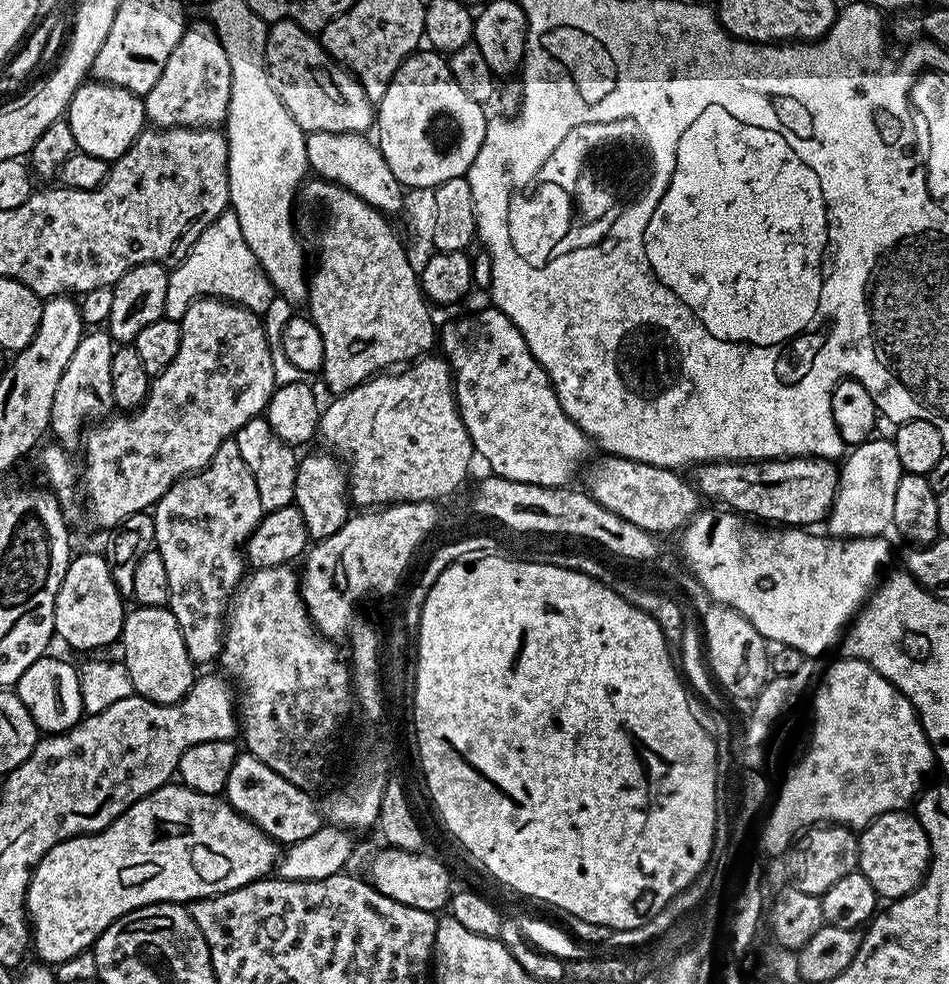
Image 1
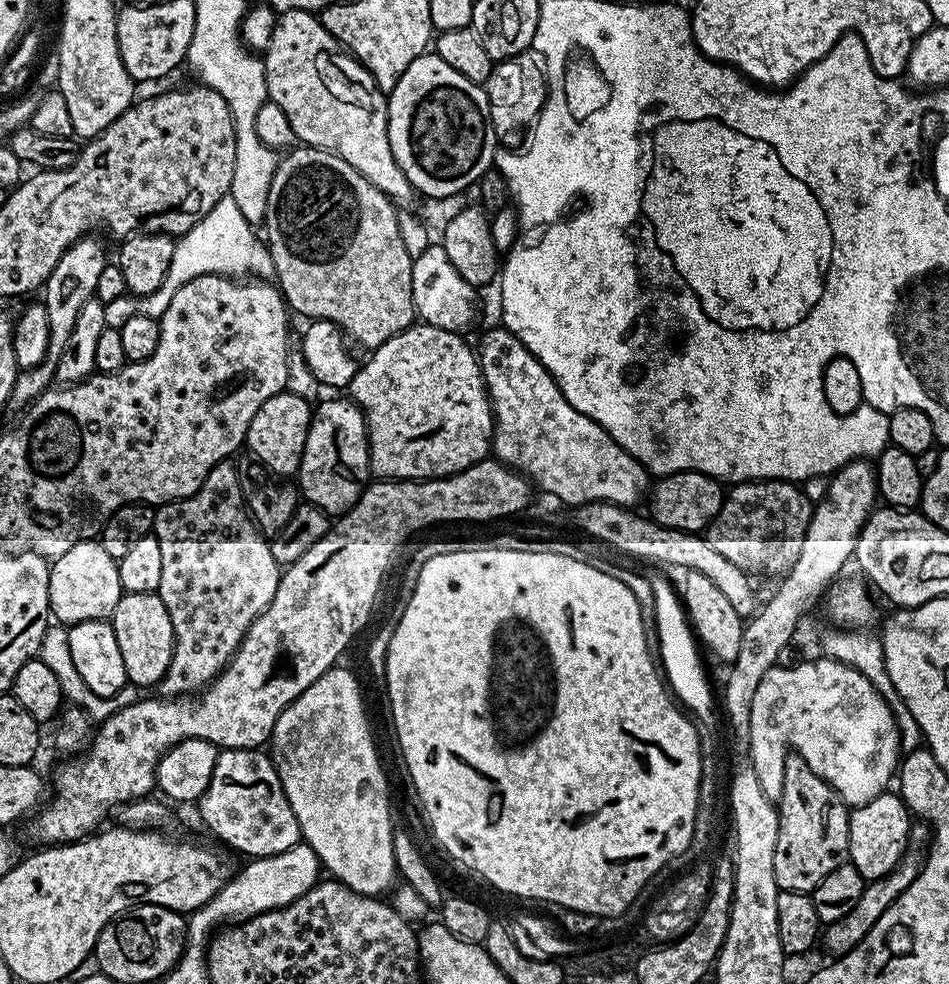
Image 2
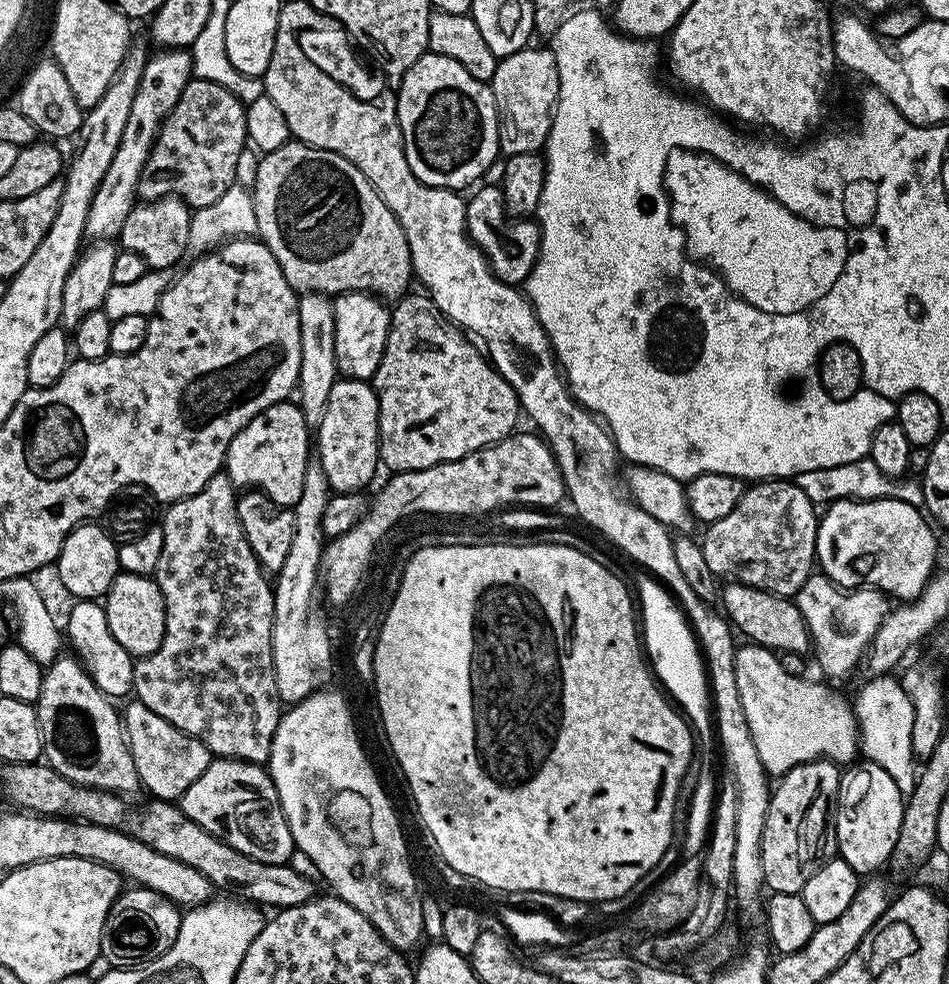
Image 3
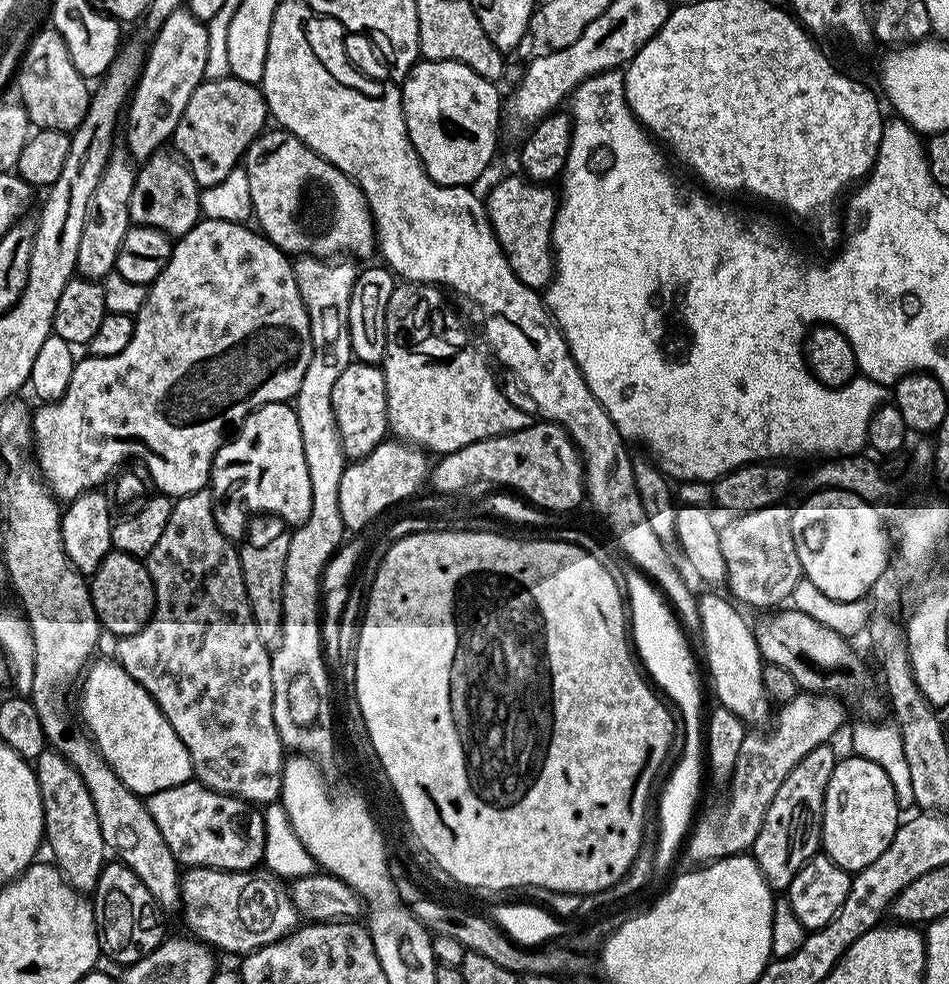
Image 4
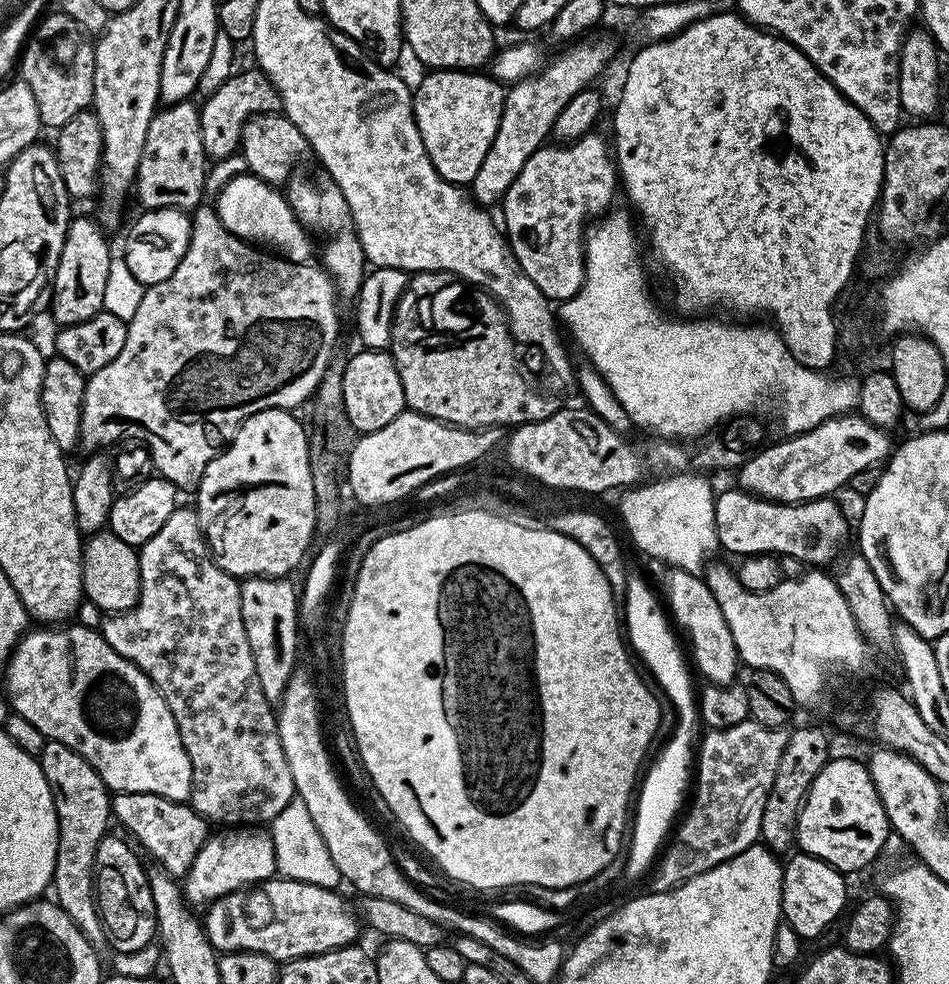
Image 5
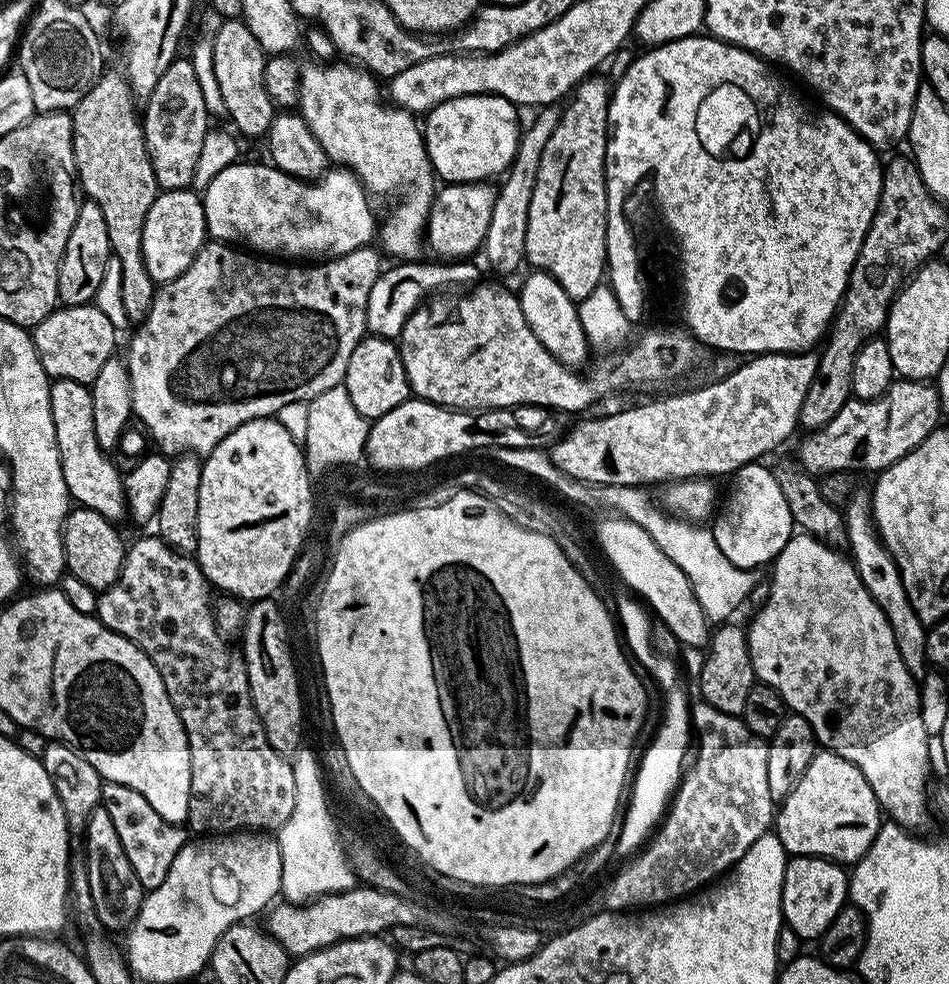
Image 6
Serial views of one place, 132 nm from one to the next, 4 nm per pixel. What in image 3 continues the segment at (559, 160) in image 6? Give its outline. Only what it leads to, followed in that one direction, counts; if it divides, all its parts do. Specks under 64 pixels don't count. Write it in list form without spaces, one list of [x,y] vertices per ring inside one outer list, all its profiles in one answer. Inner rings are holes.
[[[495,183],[479,188],[475,189],[477,192],[472,197],[467,197],[464,205],[468,236],[478,245],[493,274],[503,284],[523,285],[540,256],[540,225],[532,218],[511,218],[504,205],[501,189]]]

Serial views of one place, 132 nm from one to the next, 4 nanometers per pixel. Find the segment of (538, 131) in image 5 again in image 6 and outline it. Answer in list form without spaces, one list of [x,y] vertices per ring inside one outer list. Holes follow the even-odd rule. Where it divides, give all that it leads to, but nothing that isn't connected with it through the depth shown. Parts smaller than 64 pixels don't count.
[[[488,182],[441,187],[432,201],[432,209],[428,211],[427,247],[433,248],[440,255],[437,257],[448,262],[471,257],[468,256],[471,252],[479,253],[490,227],[496,193],[497,189]]]

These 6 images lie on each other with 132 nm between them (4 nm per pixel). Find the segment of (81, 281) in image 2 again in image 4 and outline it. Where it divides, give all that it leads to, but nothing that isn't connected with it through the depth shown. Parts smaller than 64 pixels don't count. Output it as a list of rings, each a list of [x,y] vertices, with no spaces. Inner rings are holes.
[[[187,7],[174,10],[174,14],[170,14],[170,18],[166,18],[162,22],[162,26],[155,29],[153,36],[156,37],[152,40],[152,49],[149,52],[147,49],[146,55],[143,57],[142,67],[126,110],[126,123],[122,128],[123,147],[136,162],[150,159],[154,153],[161,151],[171,141],[176,127],[182,122],[186,102],[190,102],[190,94],[194,94],[197,86],[204,81],[204,71],[206,70],[208,29],[205,21],[198,19],[193,12],[188,11]]]

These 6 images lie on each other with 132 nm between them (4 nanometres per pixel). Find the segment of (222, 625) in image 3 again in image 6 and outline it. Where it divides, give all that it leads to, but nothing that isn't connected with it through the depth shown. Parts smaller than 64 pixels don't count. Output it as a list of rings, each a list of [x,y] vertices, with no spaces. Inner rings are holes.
[[[156,534],[144,536],[141,540],[136,540],[127,545],[124,554],[124,565],[120,571],[120,578],[99,593],[96,601],[95,617],[101,620],[110,630],[122,634],[130,642],[134,642],[154,662],[162,682],[166,686],[166,694],[178,714],[178,718],[184,727],[184,733],[190,746],[190,802],[188,803],[187,827],[193,828],[196,834],[223,834],[226,832],[243,832],[245,830],[278,830],[294,814],[294,794],[296,793],[296,783],[292,773],[292,765],[281,753],[276,752],[270,746],[266,738],[266,730],[262,730],[262,722],[254,710],[254,702],[250,698],[250,682],[248,681],[248,671],[244,665],[241,653],[232,652],[232,648],[225,635],[216,628],[215,618],[213,616],[214,596],[210,591],[210,585],[200,569],[199,564],[191,555],[184,555],[176,552],[166,541],[160,539]]]

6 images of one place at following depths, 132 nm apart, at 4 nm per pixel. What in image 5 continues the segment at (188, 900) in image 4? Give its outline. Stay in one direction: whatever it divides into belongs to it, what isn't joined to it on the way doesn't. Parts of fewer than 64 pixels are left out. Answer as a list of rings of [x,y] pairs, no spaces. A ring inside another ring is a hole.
[[[275,879],[264,880],[253,888],[241,887],[207,905],[208,913],[202,916],[204,933],[217,953],[260,952],[274,961],[287,962],[357,943],[361,921],[339,891],[297,880]]]

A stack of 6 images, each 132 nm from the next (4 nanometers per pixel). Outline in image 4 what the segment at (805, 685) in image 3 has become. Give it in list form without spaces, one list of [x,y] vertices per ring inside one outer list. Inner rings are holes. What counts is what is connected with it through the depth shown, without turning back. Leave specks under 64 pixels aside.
[[[708,590],[700,601],[700,630],[704,636],[704,656],[708,659],[708,672],[712,675],[712,688],[716,691],[719,707],[730,710],[742,718],[745,725],[760,726],[768,716],[770,701],[762,676],[766,663],[758,650],[756,634],[751,623],[744,621],[737,605],[727,595],[719,596],[719,591]]]

